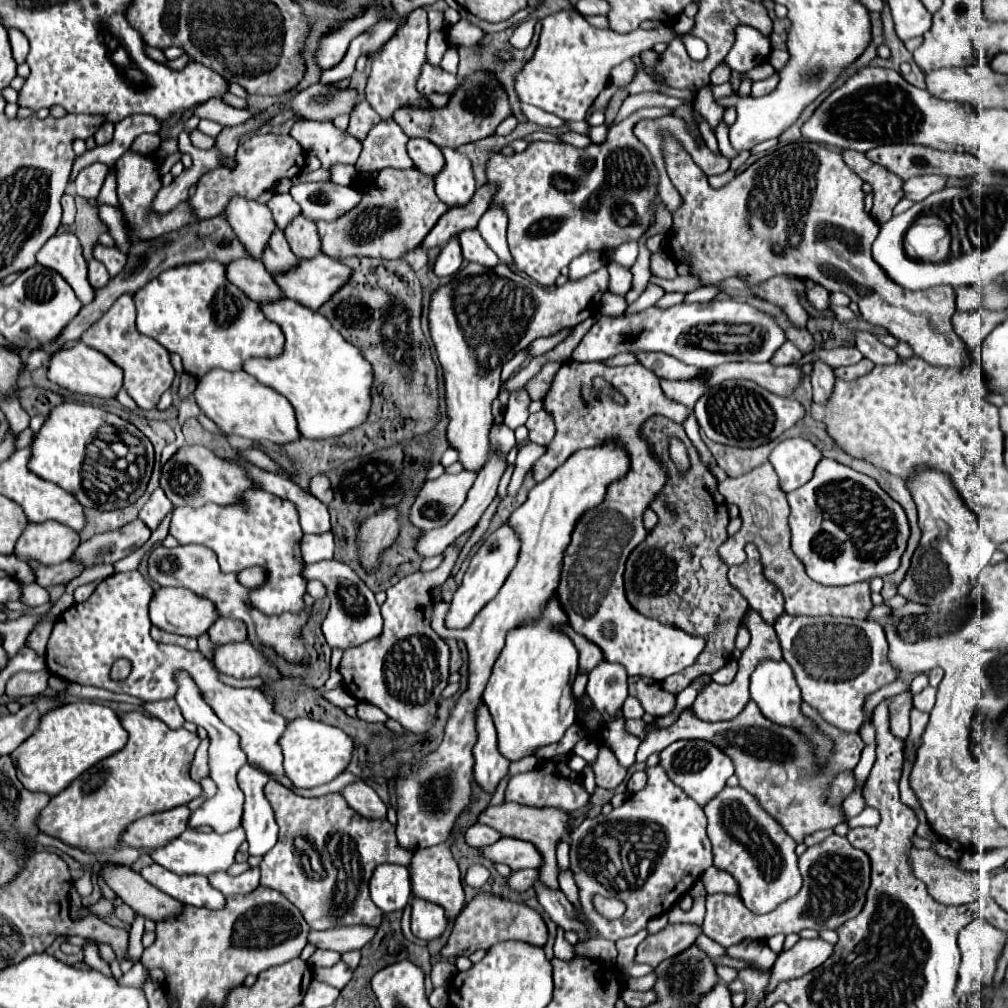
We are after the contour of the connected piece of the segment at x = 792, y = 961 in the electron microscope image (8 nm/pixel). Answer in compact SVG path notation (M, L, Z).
M799 939L789 951L781 951L773 965L773 981L769 983L769 991L773 991L779 981L803 977L811 969L817 969L833 951L833 945L817 939Z

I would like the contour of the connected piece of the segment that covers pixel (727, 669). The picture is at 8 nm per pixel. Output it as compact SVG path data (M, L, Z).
M731 659L723 669L719 669L717 673L713 673L713 675L711 675L711 679L713 679L715 683L725 685L733 681L735 673L737 673L737 661L735 661L735 659Z

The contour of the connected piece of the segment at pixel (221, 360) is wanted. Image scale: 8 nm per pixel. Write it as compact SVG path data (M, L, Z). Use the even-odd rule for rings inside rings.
M201 261L191 265L181 265L179 269L169 269L161 273L155 281L147 283L135 295L137 305L137 329L139 333L159 341L171 353L177 353L183 361L185 373L201 379L211 369L221 367L227 371L243 371L243 361L251 357L279 357L283 353L283 331L273 321L263 317L259 303L247 299L231 281L227 281L225 267L219 261Z

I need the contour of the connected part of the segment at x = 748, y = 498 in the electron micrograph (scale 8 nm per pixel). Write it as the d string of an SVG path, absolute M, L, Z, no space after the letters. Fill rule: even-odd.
M763 463L759 467L755 467L753 471L741 475L741 477L727 477L723 483L719 483L719 493L725 497L727 503L735 503L741 511L741 518L732 518L727 527L727 533L733 535L719 547L719 555L721 559L729 567L734 565L740 565L746 559L746 553L744 551L745 546L748 543L755 543L759 553L761 553L761 563L763 563L763 575L775 585L779 587L779 591L785 595L787 599L787 612L789 615L835 615L835 617L851 617L851 619L867 619L869 617L869 611L873 609L873 601L871 601L871 589L869 589L869 583L855 583L855 585L847 585L847 587L825 587L825 585L819 585L815 581L811 581L803 569L803 563L793 555L791 551L791 539L789 539L789 525L787 525L787 519L789 519L789 505L785 501L785 493L779 489L779 479L775 477L775 469L771 463ZM771 503L783 503L783 509L779 507L779 511L785 511L785 523L779 519L783 515L777 515L775 507Z

